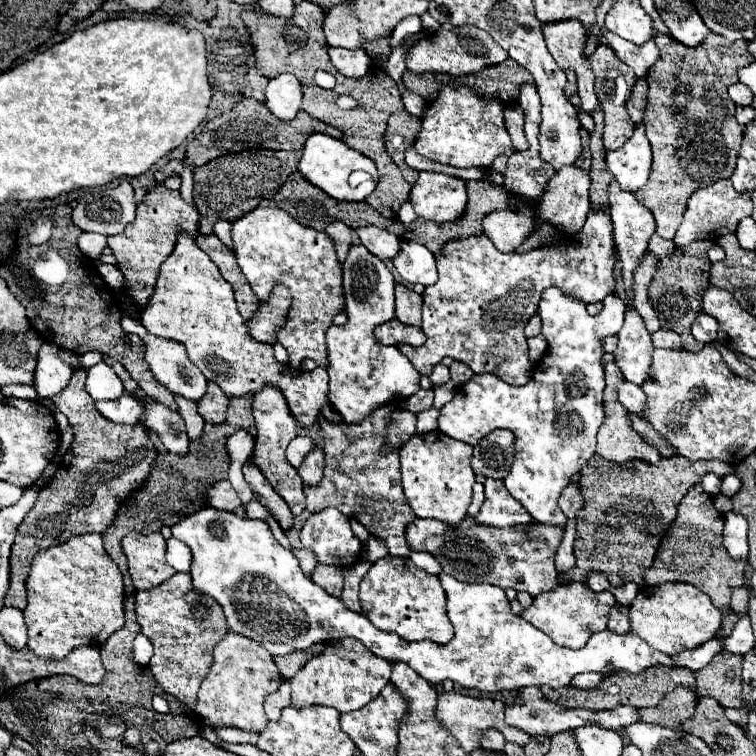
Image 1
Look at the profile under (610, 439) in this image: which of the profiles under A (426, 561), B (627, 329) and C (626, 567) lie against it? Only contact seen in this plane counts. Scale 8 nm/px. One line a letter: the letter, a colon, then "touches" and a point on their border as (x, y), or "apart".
A: apart
B: touches (619, 369)
C: touches (626, 460)

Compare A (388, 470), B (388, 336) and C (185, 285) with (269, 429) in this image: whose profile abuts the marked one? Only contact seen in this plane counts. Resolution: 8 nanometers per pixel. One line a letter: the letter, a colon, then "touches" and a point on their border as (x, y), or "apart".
A: touches (303, 494)
B: apart
C: touches (283, 396)

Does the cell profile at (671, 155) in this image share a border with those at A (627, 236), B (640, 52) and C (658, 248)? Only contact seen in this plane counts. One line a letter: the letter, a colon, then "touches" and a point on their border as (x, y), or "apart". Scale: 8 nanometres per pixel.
A: touches (647, 208)
B: touches (657, 59)
C: touches (661, 236)

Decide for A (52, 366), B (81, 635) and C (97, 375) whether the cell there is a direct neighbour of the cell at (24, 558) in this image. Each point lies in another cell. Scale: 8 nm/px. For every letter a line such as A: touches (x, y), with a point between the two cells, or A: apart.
A: touches (66, 386)
B: touches (46, 548)
C: touches (85, 388)

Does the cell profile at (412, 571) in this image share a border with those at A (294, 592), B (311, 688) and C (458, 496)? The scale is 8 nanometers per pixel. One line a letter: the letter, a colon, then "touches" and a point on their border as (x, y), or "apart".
A: touches (423, 639)
B: apart
C: apart

